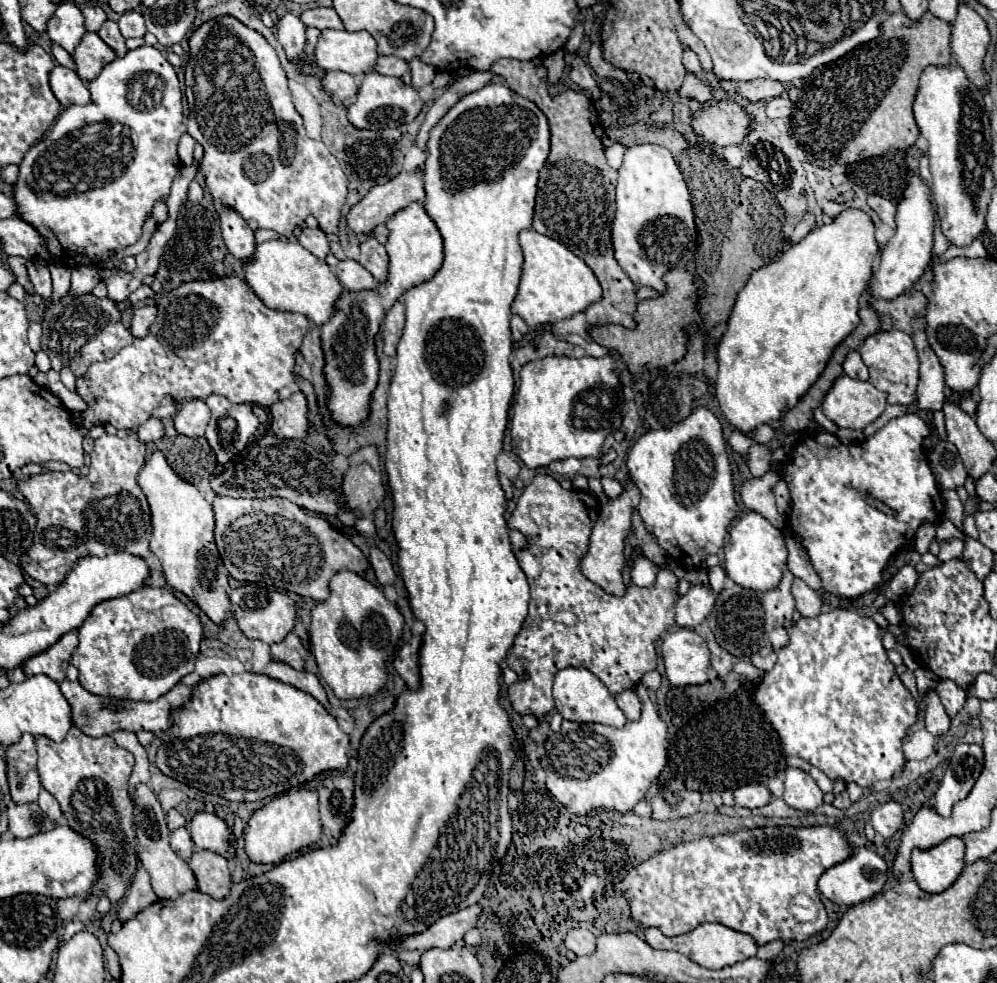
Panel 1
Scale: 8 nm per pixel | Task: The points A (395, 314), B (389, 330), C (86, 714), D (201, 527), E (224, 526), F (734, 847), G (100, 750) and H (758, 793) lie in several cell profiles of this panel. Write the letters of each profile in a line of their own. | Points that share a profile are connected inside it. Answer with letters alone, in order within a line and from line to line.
A B
C
D
E
F
G
H

